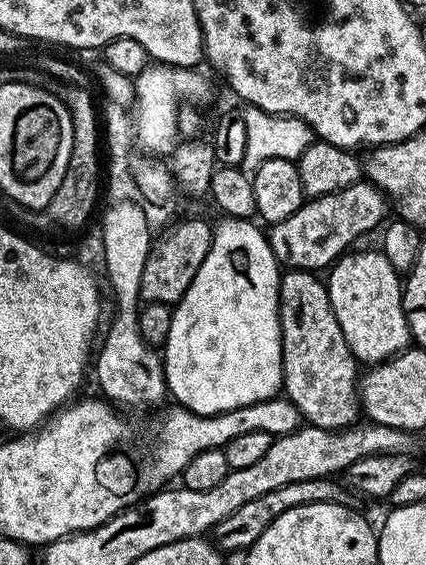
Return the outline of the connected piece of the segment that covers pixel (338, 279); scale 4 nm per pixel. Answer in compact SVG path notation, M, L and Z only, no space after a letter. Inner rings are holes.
M381 249L357 250L347 253L334 263L332 273L335 278L329 279L328 289L334 299L334 311L342 330L374 330L362 338L366 347L361 357L371 358L371 363L381 364L408 346L407 335L403 333L407 329L406 313L402 307L404 282L392 264L383 258ZM382 330L390 331L385 334ZM398 330L402 330L403 335Z

